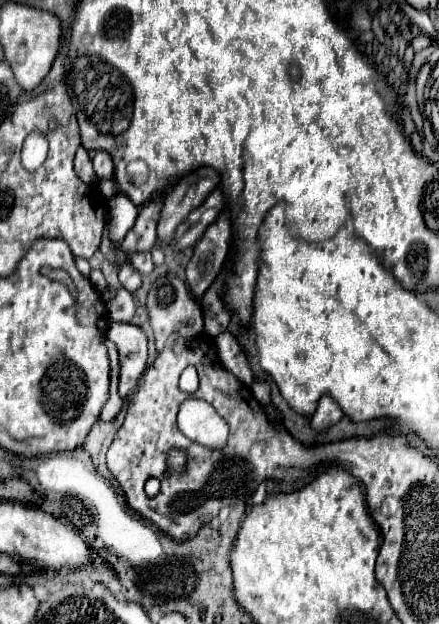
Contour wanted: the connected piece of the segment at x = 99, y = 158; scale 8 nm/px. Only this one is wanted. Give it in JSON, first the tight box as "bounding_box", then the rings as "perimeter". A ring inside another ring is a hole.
{"bounding_box":[93,151,113,179],"perimeter":[[[97,151],[95,159],[93,159],[93,169],[95,169],[95,173],[97,173],[99,179],[111,179],[113,177],[111,155],[107,155],[105,151]]]}

